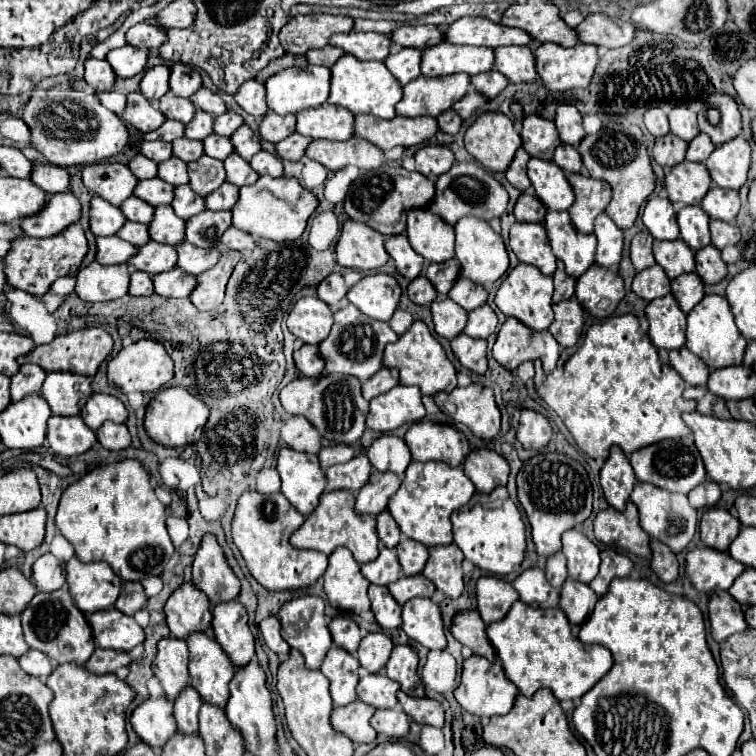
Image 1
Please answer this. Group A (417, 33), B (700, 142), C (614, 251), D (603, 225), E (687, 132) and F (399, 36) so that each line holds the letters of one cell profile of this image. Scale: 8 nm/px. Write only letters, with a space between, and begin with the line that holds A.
A F
B
C D
E

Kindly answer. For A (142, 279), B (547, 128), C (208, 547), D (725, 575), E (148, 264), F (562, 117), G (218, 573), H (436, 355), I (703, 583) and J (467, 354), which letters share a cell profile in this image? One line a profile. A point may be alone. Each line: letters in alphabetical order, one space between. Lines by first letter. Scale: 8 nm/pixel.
A
B
C G
D I
E
F
H
J

